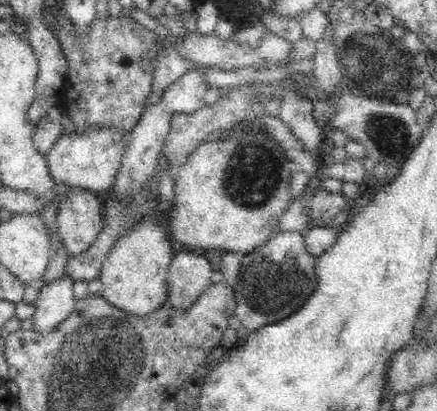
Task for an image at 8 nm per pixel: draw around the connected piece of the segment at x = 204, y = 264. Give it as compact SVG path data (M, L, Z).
M183 251L175 254L168 273L168 296L165 303L173 306L174 309L190 307L195 303L207 288L212 284L214 273L209 260L205 258L205 253L198 251Z

